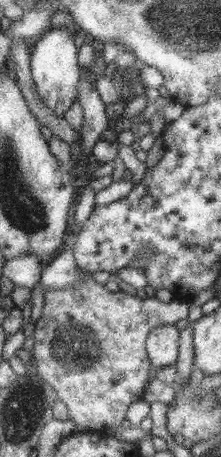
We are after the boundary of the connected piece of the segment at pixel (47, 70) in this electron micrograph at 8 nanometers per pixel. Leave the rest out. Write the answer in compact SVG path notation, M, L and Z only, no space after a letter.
M54 28L41 34L30 53L29 71L34 91L56 117L62 118L64 111L72 105L73 101L77 101L77 82L80 73L77 53L74 34L70 33L68 28Z

